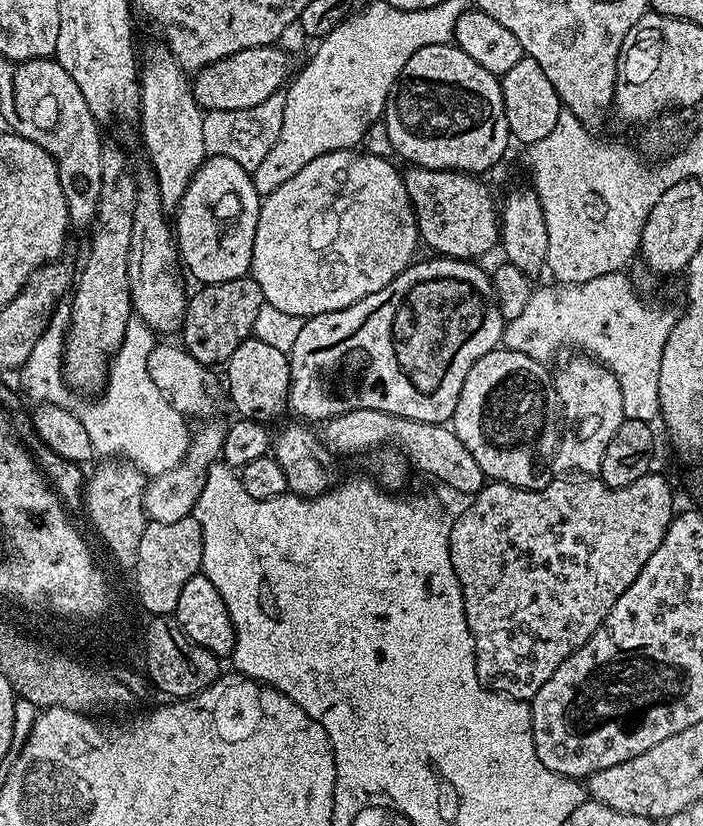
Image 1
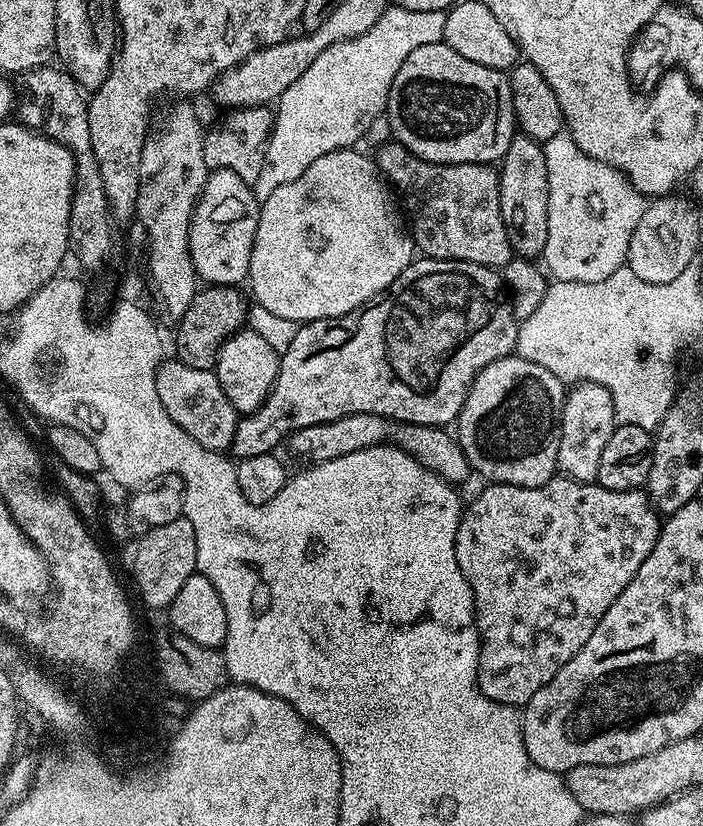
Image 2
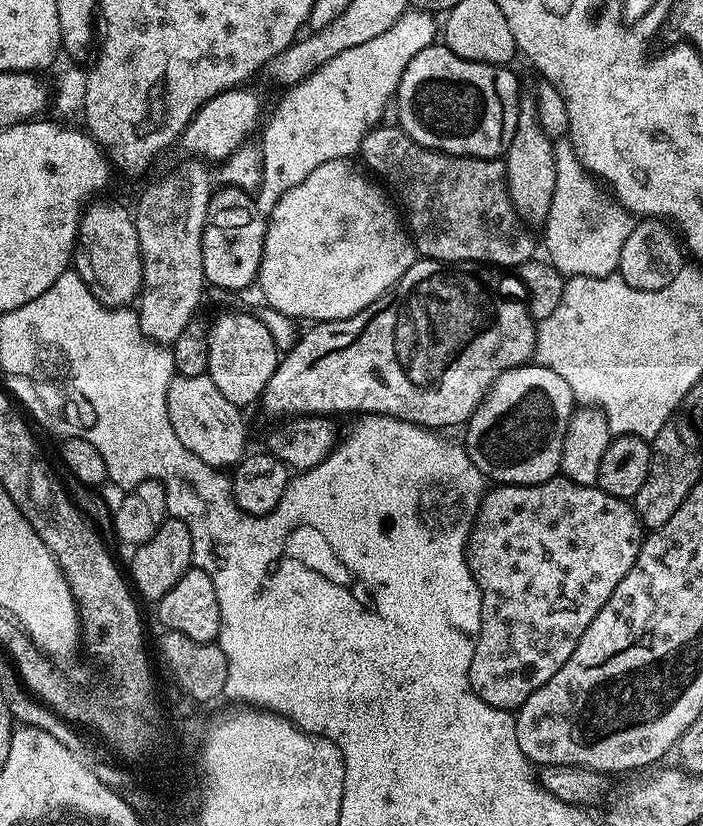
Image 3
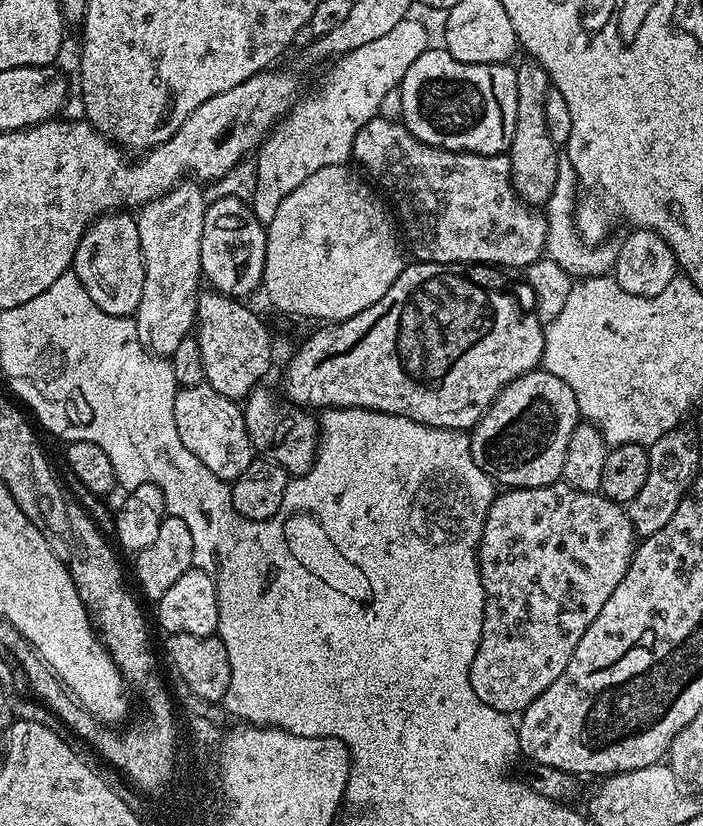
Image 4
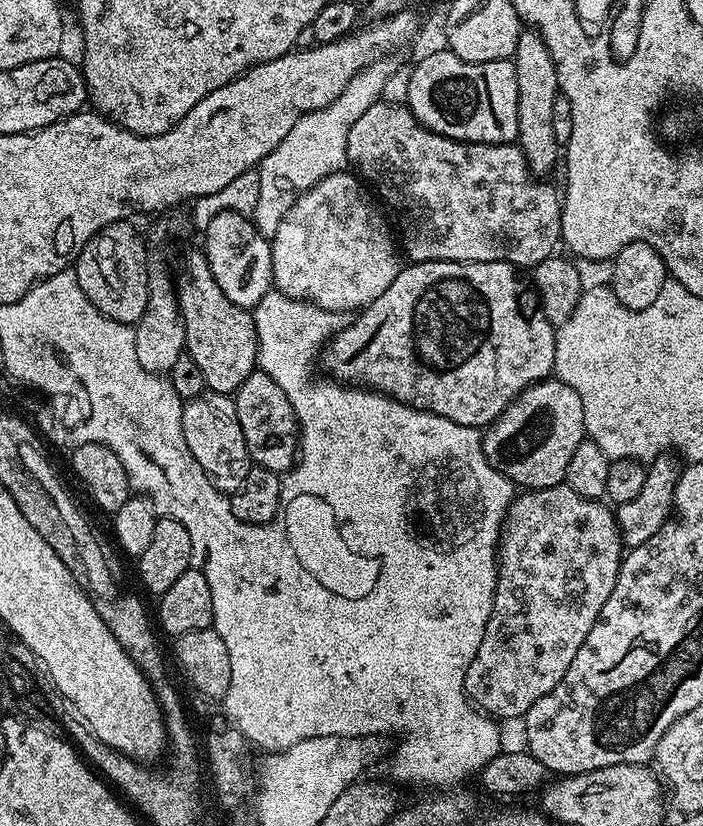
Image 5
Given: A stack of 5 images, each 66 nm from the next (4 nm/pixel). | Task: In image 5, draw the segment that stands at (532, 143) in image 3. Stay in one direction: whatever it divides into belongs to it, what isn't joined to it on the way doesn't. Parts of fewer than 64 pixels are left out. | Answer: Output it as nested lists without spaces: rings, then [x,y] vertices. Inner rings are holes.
[[[535,30],[521,31],[516,53],[511,58],[518,78],[518,143],[533,174],[544,174],[561,159],[562,145],[554,138],[554,102],[561,96],[558,70],[546,42]]]

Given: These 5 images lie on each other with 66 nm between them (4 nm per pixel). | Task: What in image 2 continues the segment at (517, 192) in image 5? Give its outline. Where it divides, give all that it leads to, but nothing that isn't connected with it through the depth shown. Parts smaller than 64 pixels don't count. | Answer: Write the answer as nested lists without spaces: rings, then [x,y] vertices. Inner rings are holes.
[[[395,142],[382,145],[374,159],[380,175],[402,201],[415,247],[427,259],[474,262],[497,270],[514,259],[502,222],[500,178],[495,167],[426,162]]]

